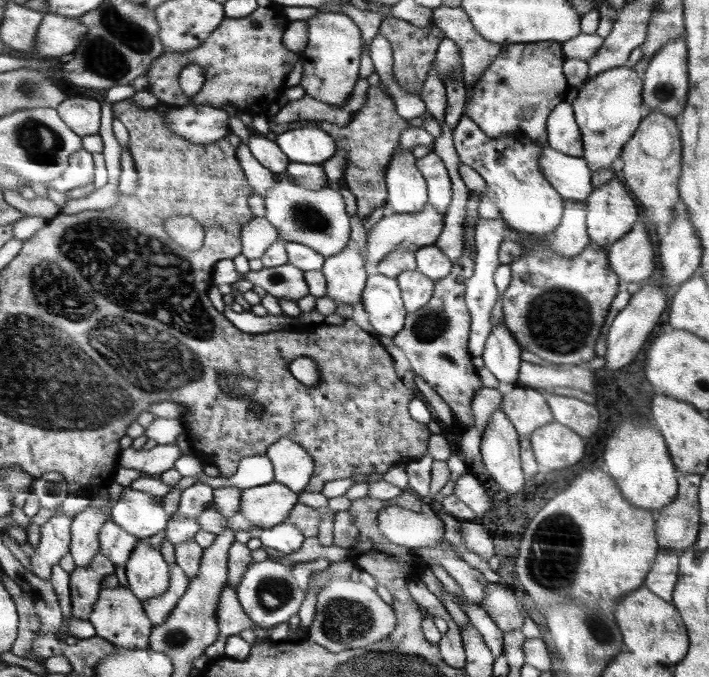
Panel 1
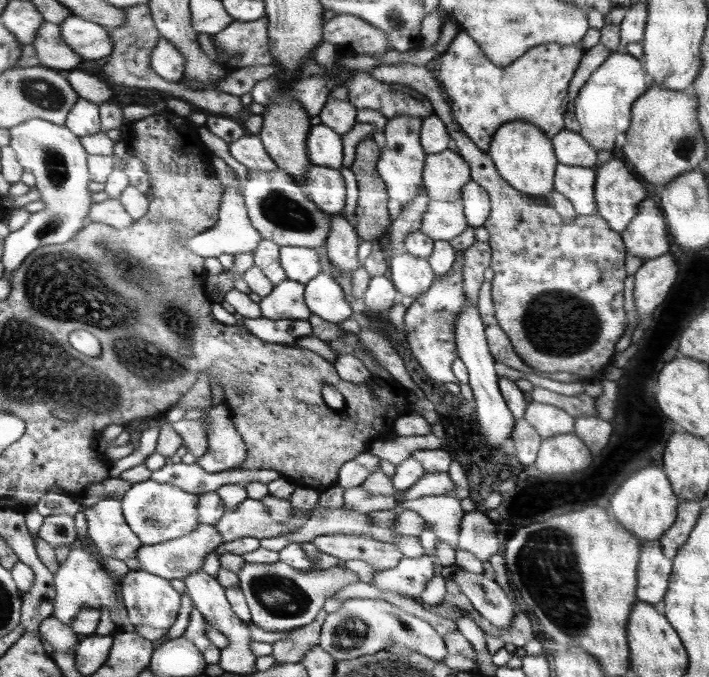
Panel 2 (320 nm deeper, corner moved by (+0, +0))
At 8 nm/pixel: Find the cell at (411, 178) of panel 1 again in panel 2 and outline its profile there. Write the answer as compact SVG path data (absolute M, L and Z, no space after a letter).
M394 116L384 128L384 147L377 162L377 171L386 186L387 209L392 218L398 216L403 203L409 203L423 191L423 168L427 154L420 144L422 117Z

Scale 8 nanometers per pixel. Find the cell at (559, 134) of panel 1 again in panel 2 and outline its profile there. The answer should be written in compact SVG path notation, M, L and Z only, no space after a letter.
M564 129L551 138L557 161L560 164L594 168L597 163L597 150L584 140L578 132Z

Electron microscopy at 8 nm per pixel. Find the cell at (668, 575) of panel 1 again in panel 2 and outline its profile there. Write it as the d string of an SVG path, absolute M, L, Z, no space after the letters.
M659 540L642 544L637 564L637 600L656 604L666 595L673 561L664 556Z

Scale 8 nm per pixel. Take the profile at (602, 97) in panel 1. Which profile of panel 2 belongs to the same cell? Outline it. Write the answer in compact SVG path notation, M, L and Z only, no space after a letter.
M627 52L612 53L581 87L573 102L576 122L581 126L584 140L597 151L612 150L616 136L630 125L632 105L649 86L646 70L638 58Z

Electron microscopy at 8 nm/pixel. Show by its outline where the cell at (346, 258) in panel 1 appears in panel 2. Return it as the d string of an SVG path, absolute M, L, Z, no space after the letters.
M339 214L332 216L324 250L340 274L351 274L361 266L357 259L357 248L360 244L358 239L355 227L343 216Z

